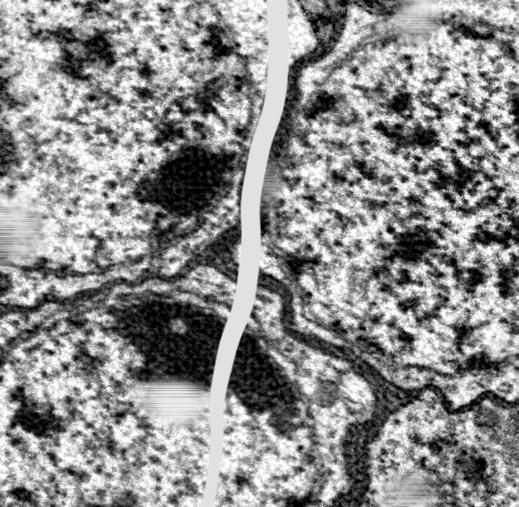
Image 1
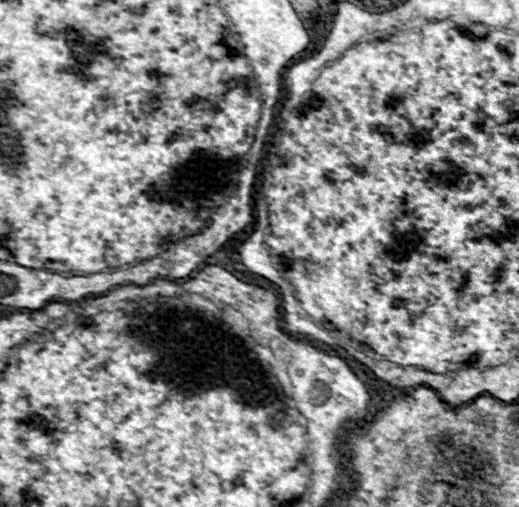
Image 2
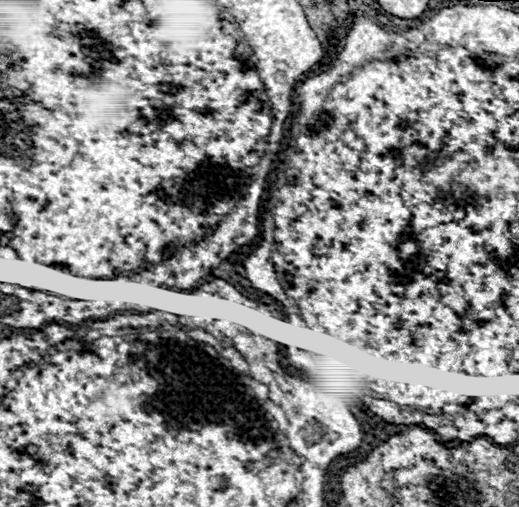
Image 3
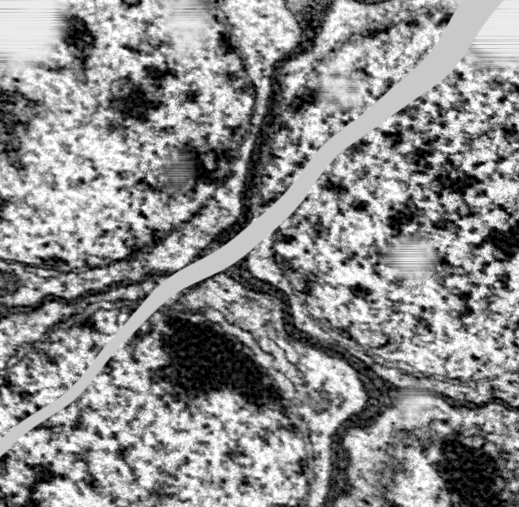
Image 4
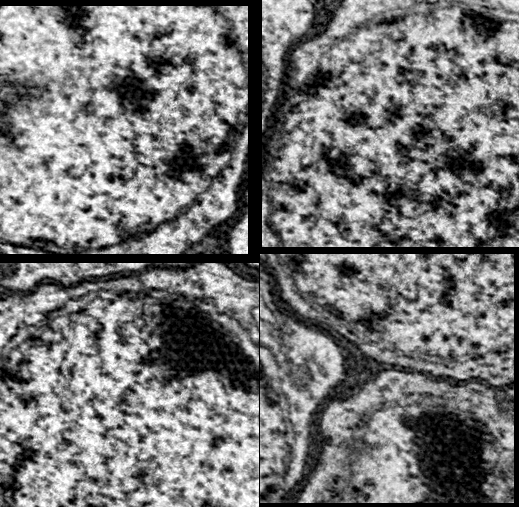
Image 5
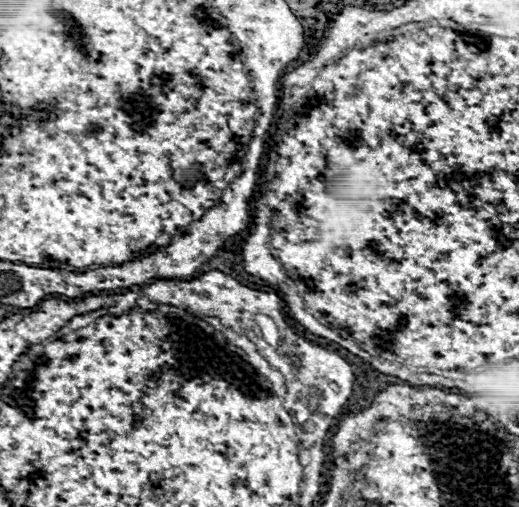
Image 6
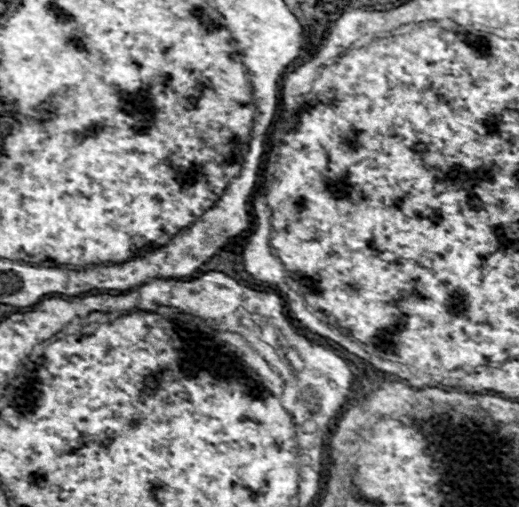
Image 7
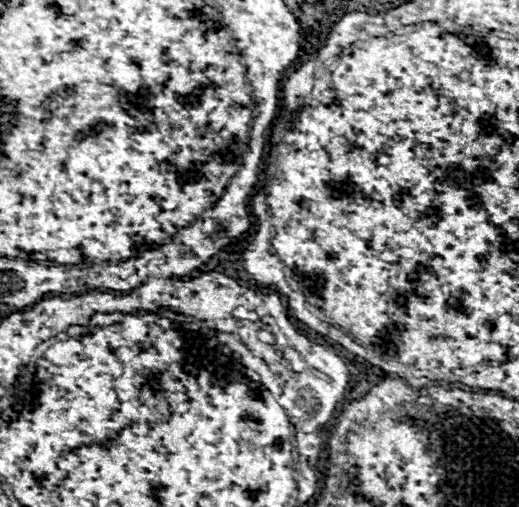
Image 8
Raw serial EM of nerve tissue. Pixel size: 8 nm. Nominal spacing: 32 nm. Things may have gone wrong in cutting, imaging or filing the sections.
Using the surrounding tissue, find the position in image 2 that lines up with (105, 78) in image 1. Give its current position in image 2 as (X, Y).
(113, 79)

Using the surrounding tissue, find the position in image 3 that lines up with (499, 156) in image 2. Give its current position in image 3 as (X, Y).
(508, 179)

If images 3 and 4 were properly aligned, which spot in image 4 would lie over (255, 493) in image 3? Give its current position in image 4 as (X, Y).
(267, 460)

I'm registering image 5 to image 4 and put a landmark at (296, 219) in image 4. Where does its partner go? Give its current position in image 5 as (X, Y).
(293, 190)

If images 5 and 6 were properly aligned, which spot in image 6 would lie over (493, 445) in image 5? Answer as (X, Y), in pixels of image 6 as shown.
(509, 457)

